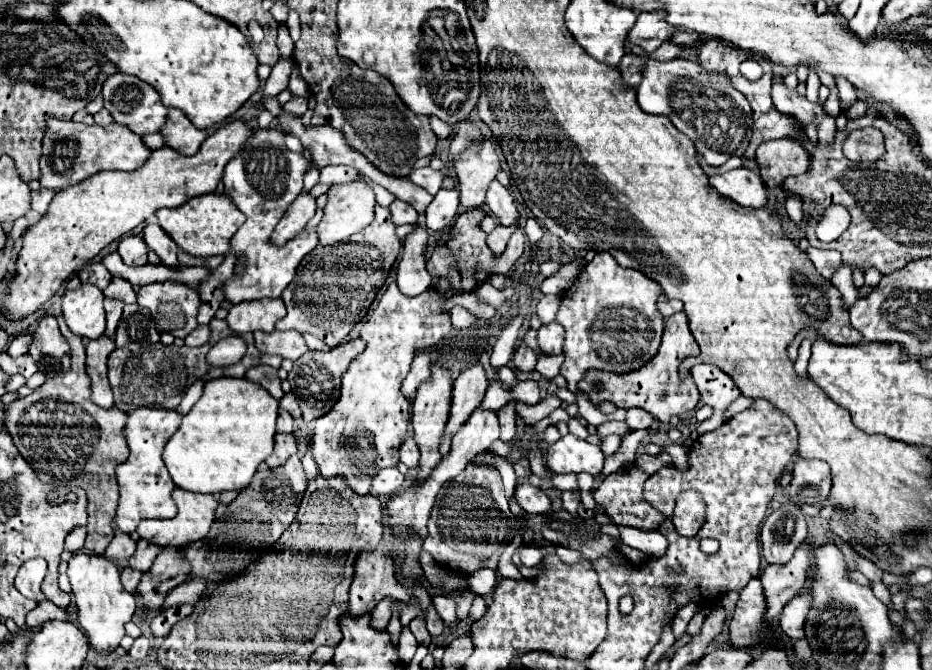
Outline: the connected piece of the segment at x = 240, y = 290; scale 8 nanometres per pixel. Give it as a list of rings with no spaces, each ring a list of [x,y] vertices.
[[[257,127],[253,137],[245,143],[241,153],[233,157],[225,165],[223,173],[223,185],[225,195],[245,213],[246,221],[237,230],[231,239],[231,253],[245,255],[245,275],[241,279],[231,277],[223,291],[225,299],[233,303],[251,301],[251,299],[263,299],[263,297],[279,297],[283,289],[291,283],[295,277],[295,269],[301,263],[301,259],[315,249],[317,245],[317,233],[315,231],[301,231],[297,237],[293,237],[285,247],[273,247],[269,243],[269,237],[277,225],[277,221],[283,217],[287,207],[295,201],[295,197],[303,189],[303,173],[307,171],[309,161],[287,149],[283,143],[281,131],[275,129],[261,129]]]

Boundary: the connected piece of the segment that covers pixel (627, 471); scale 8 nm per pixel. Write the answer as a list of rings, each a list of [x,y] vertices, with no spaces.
[[[625,467],[623,471],[611,473],[603,479],[603,483],[599,485],[599,489],[593,493],[595,501],[601,503],[605,507],[605,513],[619,525],[631,525],[643,531],[653,531],[659,527],[659,523],[663,521],[663,515],[653,509],[649,503],[643,501],[643,483],[649,475],[639,471],[637,467]]]

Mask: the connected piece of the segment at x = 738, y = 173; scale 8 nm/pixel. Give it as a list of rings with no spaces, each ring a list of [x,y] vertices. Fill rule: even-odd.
[[[735,169],[723,175],[709,177],[709,183],[725,197],[751,209],[763,209],[767,205],[767,187],[761,175],[751,169]]]

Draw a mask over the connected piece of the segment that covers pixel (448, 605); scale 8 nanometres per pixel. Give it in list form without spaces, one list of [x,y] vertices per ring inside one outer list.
[[[433,597],[433,603],[435,603],[439,615],[443,617],[443,621],[445,621],[447,625],[457,621],[457,605],[455,605],[451,599],[445,599],[445,597]]]

